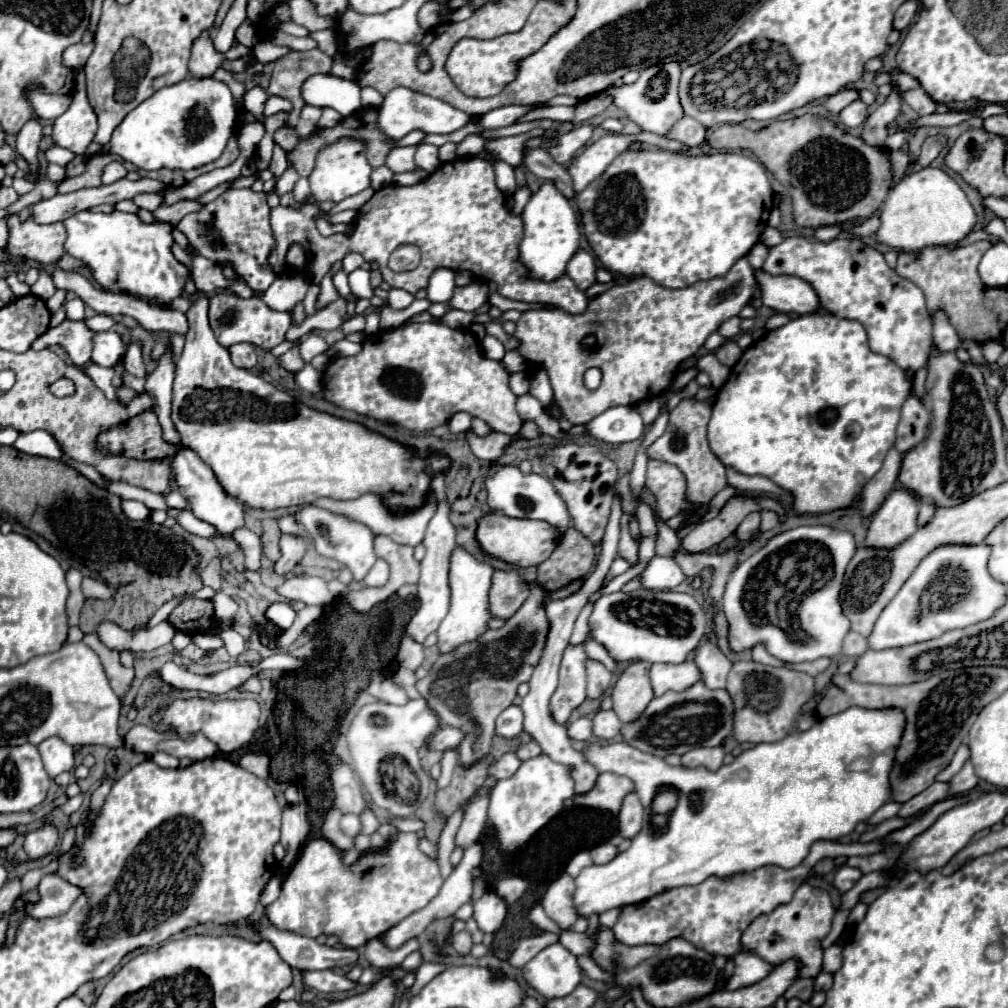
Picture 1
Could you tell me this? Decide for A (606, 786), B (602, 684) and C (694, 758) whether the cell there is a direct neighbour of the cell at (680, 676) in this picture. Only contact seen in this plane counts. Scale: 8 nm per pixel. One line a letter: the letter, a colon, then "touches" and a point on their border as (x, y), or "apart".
A: apart
B: apart
C: apart

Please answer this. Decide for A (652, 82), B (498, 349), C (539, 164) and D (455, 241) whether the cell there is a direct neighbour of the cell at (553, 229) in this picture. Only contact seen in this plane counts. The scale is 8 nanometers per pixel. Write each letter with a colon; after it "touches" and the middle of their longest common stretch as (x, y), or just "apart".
A: apart
B: apart
C: touches (558, 189)
D: touches (524, 265)

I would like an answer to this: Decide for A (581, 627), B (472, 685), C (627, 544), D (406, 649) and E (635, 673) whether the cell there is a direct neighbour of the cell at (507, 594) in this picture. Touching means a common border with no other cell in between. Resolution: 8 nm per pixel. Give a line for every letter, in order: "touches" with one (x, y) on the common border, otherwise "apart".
A: apart
B: touches (522, 603)
C: apart
D: apart
E: apart

